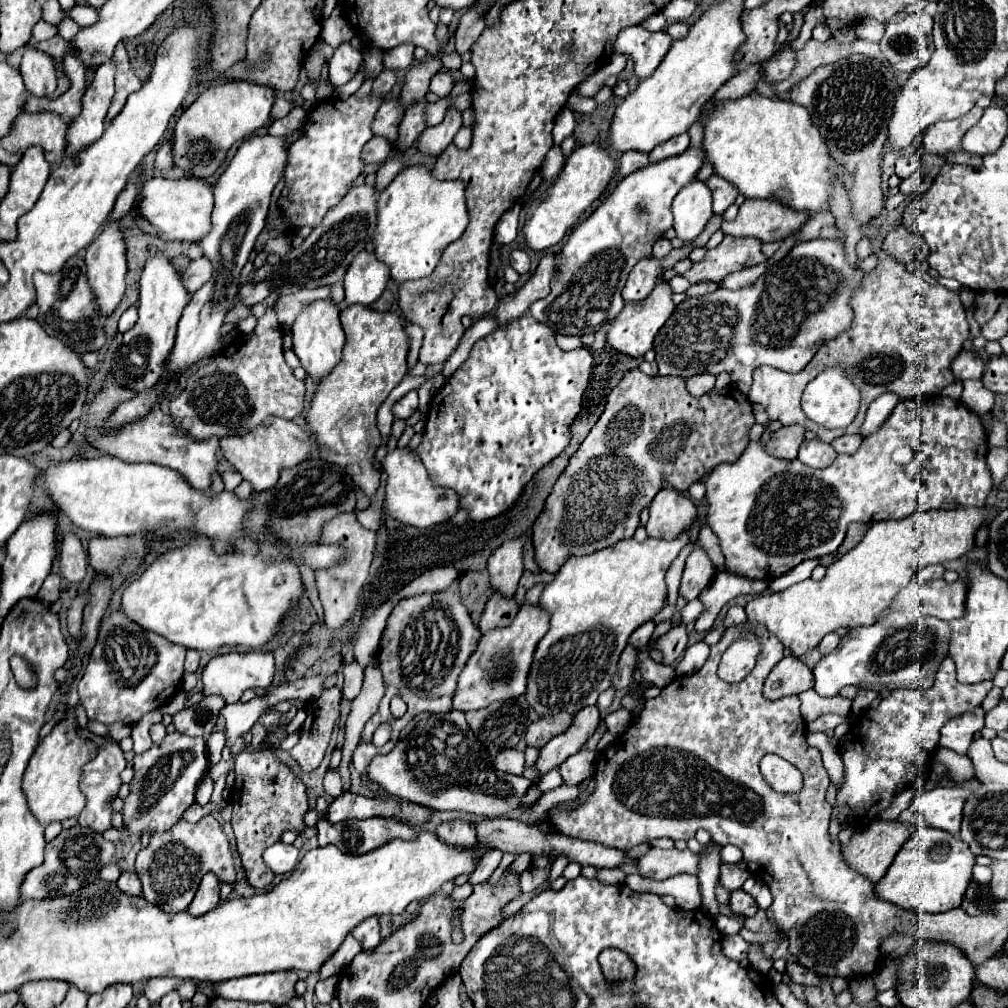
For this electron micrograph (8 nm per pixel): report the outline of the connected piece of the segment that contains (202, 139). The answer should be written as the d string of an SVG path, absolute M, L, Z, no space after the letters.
M228 81L208 87L176 121L172 137L172 157L174 165L190 171L198 179L208 179L216 175L234 145L242 143L256 129L264 127L270 119L270 109L274 103L274 89L266 85L256 85L250 81Z

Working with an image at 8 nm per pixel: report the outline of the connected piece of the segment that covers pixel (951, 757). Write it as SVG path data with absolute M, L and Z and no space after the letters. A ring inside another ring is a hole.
M938 749L934 753L934 759L940 765L944 765L946 773L956 781L964 781L974 775L974 767L972 767L972 761L968 761L968 755L958 755L948 749Z

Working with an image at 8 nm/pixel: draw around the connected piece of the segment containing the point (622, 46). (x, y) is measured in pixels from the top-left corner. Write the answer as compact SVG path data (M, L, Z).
M636 25L620 31L614 52L630 56L634 62L635 74L640 81L644 81L658 67L670 45L672 37L668 33L650 33L644 27Z

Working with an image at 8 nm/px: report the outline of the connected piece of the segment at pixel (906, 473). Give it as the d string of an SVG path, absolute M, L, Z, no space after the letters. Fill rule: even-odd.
M930 395L926 399L918 397L918 401L904 399L894 407L892 415L874 435L862 439L862 445L854 455L838 455L826 469L810 469L798 459L776 459L764 451L762 443L750 443L736 463L718 465L710 473L706 481L706 521L720 539L726 569L730 573L770 581L806 559L818 559L834 553L846 535L846 527L854 521L872 523L884 519L904 519L918 509L930 511L954 503L962 507L982 507L992 489L992 473L988 471L984 459L986 451L988 439L984 435L982 421L962 401L942 395ZM904 447L912 451L912 457L902 465L894 457Z

